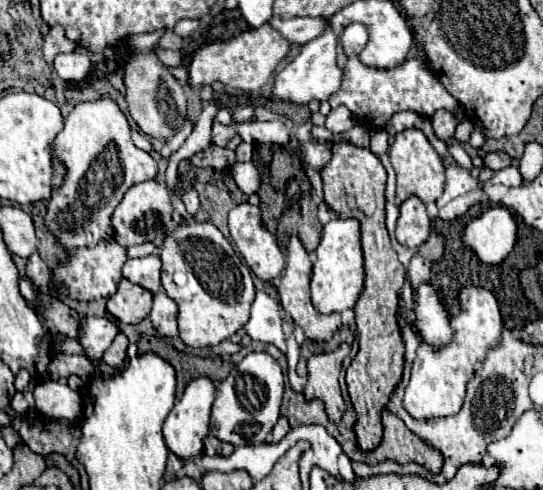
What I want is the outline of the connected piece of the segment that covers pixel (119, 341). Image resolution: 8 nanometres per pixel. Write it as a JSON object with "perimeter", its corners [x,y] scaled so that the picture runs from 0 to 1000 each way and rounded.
{"perimeter":[[[217,680],[214,692],[206,696],[206,704],[199,708],[199,716],[192,716],[192,741],[199,741],[203,749],[225,749],[228,729],[232,729],[232,708],[236,708],[236,692],[228,680]]]}

